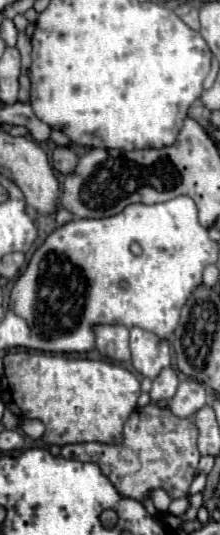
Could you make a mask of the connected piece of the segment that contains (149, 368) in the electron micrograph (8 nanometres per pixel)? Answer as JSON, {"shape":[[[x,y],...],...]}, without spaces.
{"shape":[[[131,328],[131,362],[141,376],[155,378],[163,368],[171,366],[171,348],[167,340],[161,340],[153,332]]]}

